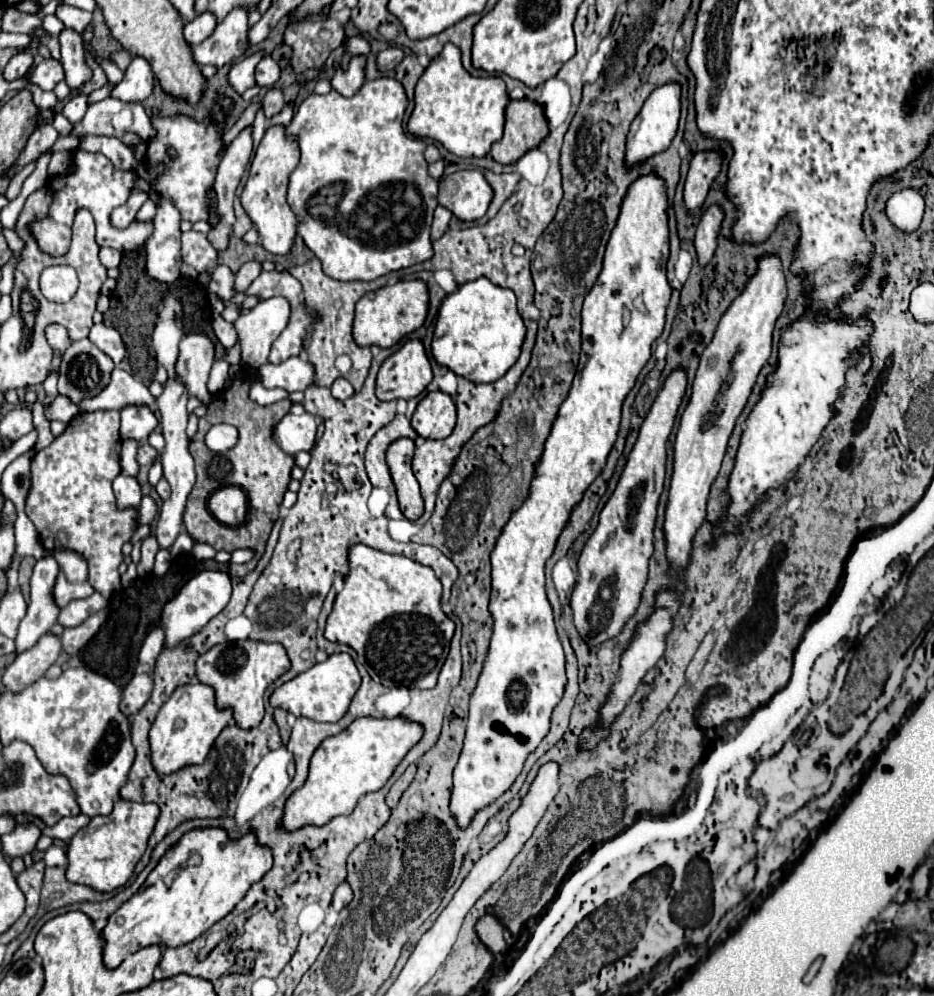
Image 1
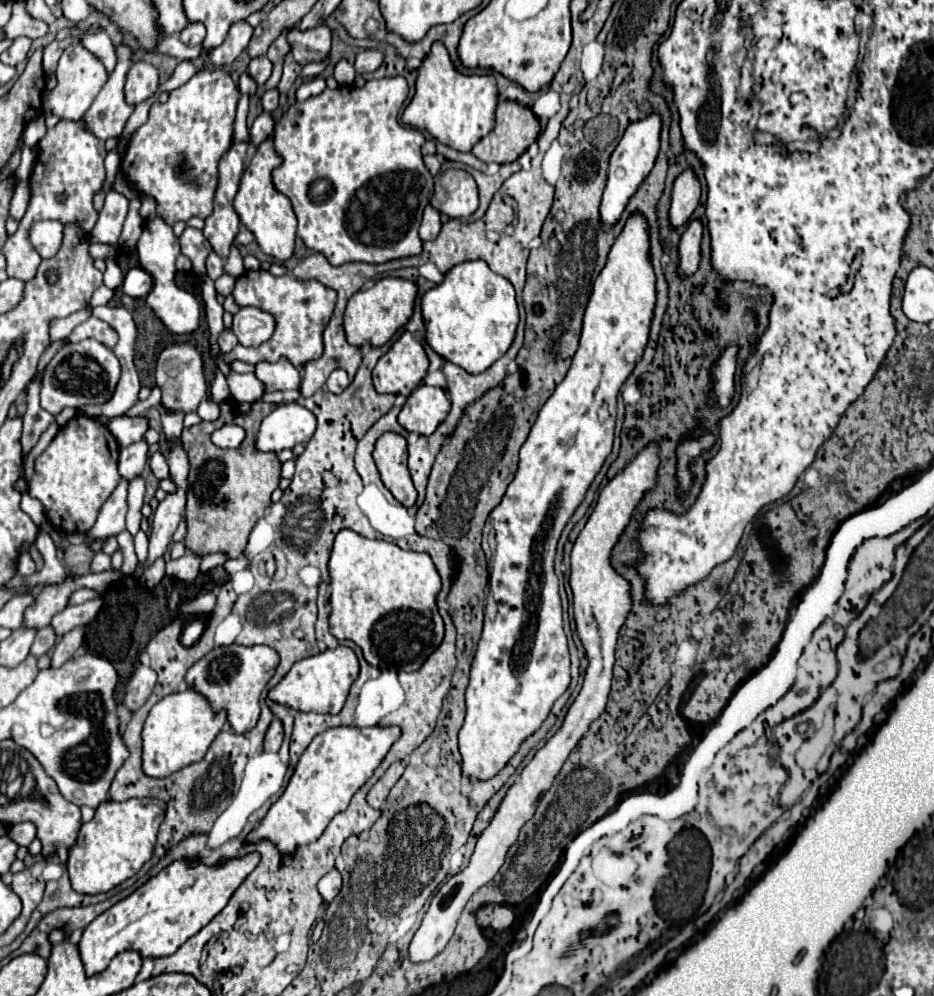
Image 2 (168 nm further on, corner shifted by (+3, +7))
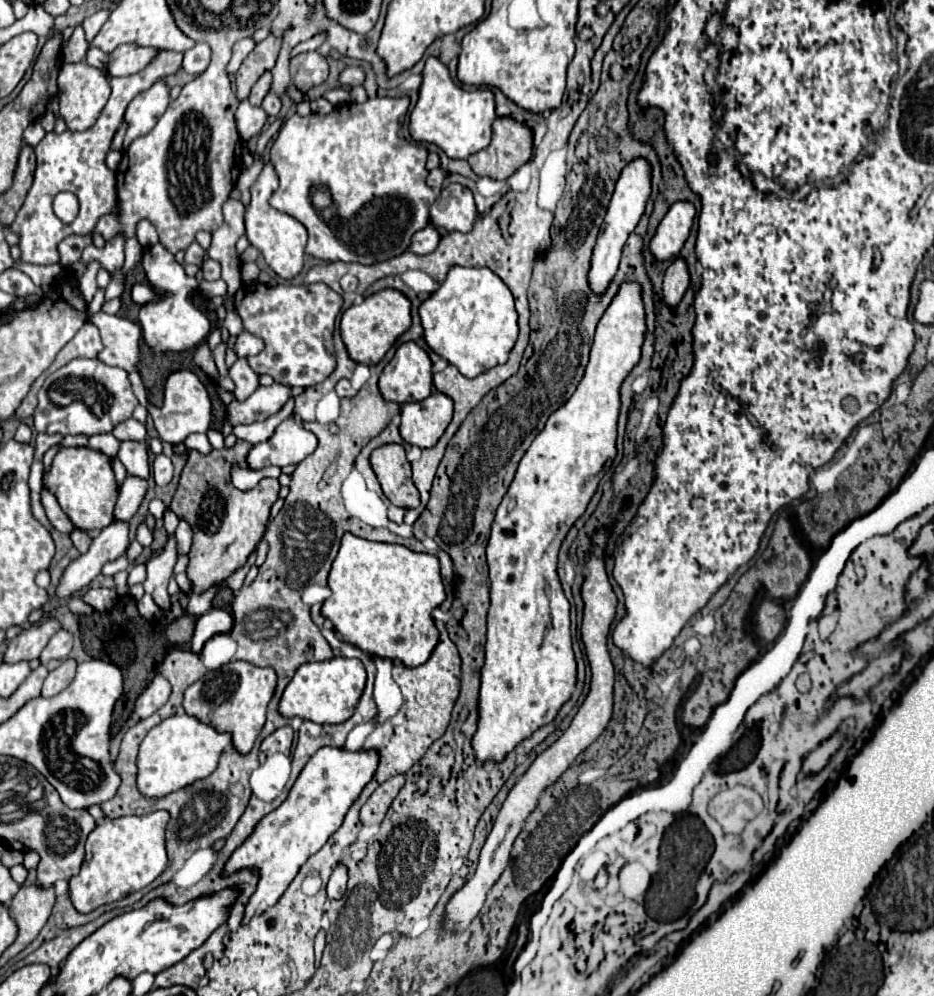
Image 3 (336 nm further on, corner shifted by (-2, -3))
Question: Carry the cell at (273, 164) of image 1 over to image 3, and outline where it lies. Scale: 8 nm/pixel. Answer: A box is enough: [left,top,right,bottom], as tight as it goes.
[245,162,307,280]

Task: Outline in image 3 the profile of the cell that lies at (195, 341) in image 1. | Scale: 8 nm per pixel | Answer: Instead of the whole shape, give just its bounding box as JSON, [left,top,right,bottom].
[149,370,211,444]

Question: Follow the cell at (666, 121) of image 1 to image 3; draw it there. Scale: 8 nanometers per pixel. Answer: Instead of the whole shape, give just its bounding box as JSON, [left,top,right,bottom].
[589,158,651,292]

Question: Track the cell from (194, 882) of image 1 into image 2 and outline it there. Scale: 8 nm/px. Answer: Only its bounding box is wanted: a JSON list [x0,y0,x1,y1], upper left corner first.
[78,852,260,976]

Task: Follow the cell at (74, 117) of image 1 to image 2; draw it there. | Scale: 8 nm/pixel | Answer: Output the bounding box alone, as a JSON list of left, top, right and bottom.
[44,44,108,120]

